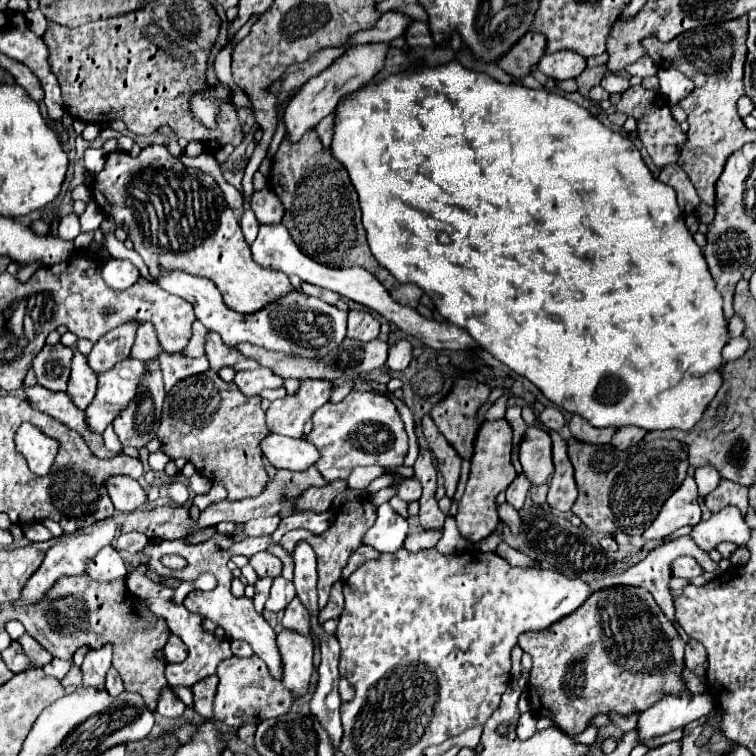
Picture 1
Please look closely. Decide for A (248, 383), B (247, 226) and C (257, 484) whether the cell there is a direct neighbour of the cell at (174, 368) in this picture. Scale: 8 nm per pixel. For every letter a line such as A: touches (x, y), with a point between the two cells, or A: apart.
A: apart
B: apart
C: touches (185, 378)

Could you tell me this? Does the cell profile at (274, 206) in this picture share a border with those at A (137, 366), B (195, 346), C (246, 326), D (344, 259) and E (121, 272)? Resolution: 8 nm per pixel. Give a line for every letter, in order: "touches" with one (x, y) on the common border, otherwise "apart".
A: apart
B: apart
C: apart
D: touches (279, 200)
E: apart

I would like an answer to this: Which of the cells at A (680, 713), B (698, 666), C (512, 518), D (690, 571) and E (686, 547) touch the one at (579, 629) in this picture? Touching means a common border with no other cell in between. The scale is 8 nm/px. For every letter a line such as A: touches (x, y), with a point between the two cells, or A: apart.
A: touches (662, 698)
B: touches (684, 655)
C: apart
D: apart
E: touches (654, 599)

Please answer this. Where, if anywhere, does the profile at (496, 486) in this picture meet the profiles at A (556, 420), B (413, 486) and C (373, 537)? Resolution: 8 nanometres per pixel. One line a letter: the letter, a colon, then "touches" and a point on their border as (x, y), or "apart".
A: apart
B: apart
C: apart

